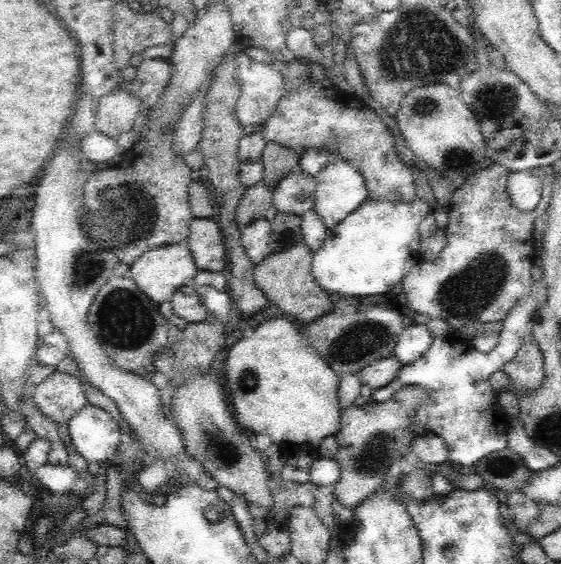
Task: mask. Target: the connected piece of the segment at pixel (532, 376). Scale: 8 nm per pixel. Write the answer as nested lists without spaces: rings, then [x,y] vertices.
[[[522,342],[516,356],[501,369],[515,384],[517,390],[537,389],[544,380],[544,359],[538,343]]]

